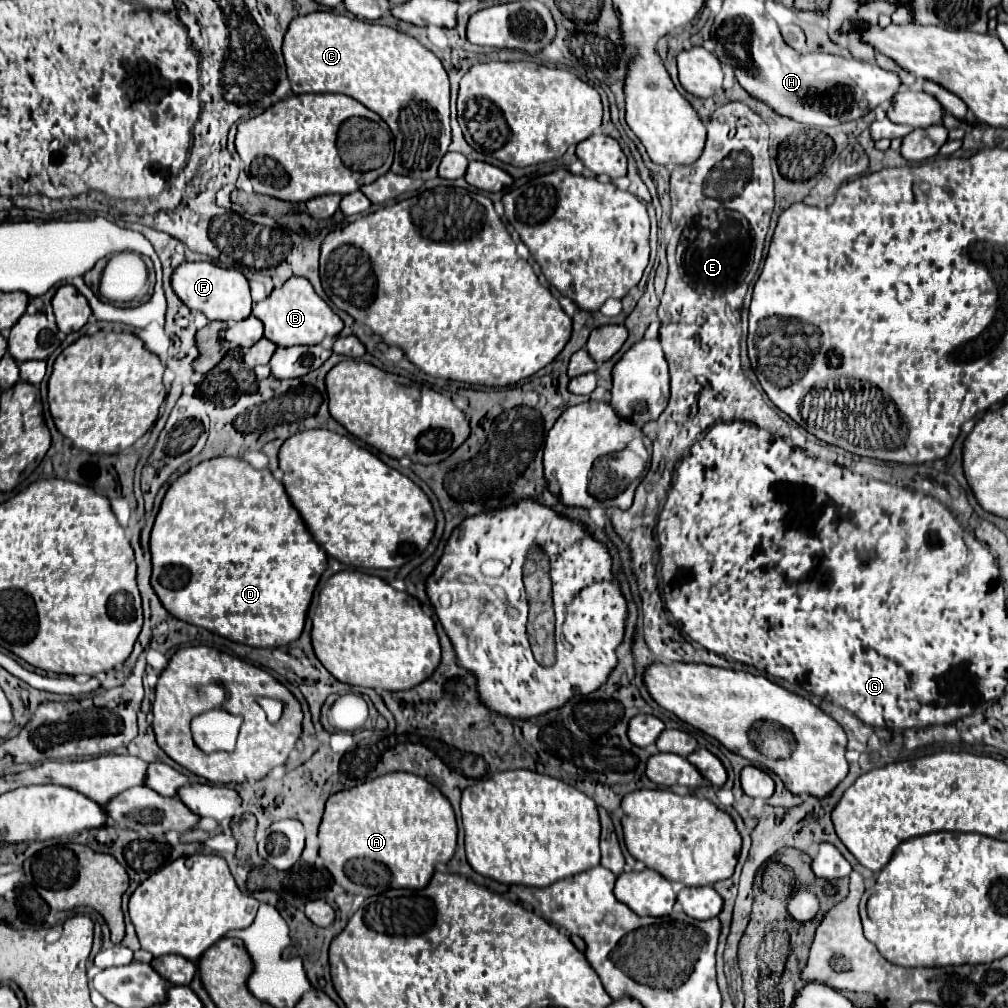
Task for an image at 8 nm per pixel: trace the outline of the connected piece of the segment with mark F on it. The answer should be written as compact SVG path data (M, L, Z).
M185 261L173 271L171 287L191 311L201 311L211 321L243 321L251 313L249 283L237 269L223 269L207 261Z

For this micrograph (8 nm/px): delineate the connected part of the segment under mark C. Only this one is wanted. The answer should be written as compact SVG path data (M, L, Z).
M315 11L291 21L285 33L282 53L293 93L345 93L377 115L391 127L395 139L395 161L391 171L419 179L437 177L437 167L451 143L449 127L449 79L441 61L417 39L379 23L357 21L329 11Z

